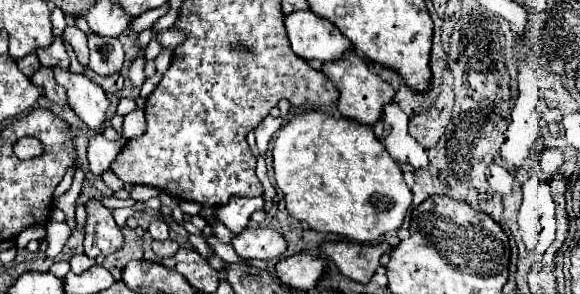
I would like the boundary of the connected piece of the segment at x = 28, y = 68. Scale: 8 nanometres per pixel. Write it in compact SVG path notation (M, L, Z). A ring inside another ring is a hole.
M28 54L26 58L18 60L18 68L24 72L24 76L32 76L38 68L40 68L40 62L38 62L38 56L36 54Z

